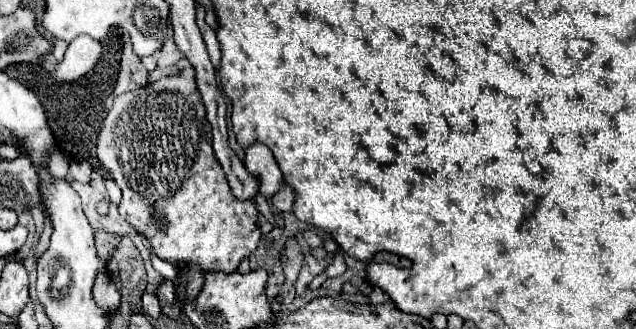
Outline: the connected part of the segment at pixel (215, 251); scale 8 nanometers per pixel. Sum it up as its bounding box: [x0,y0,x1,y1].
[96,67,260,301]

